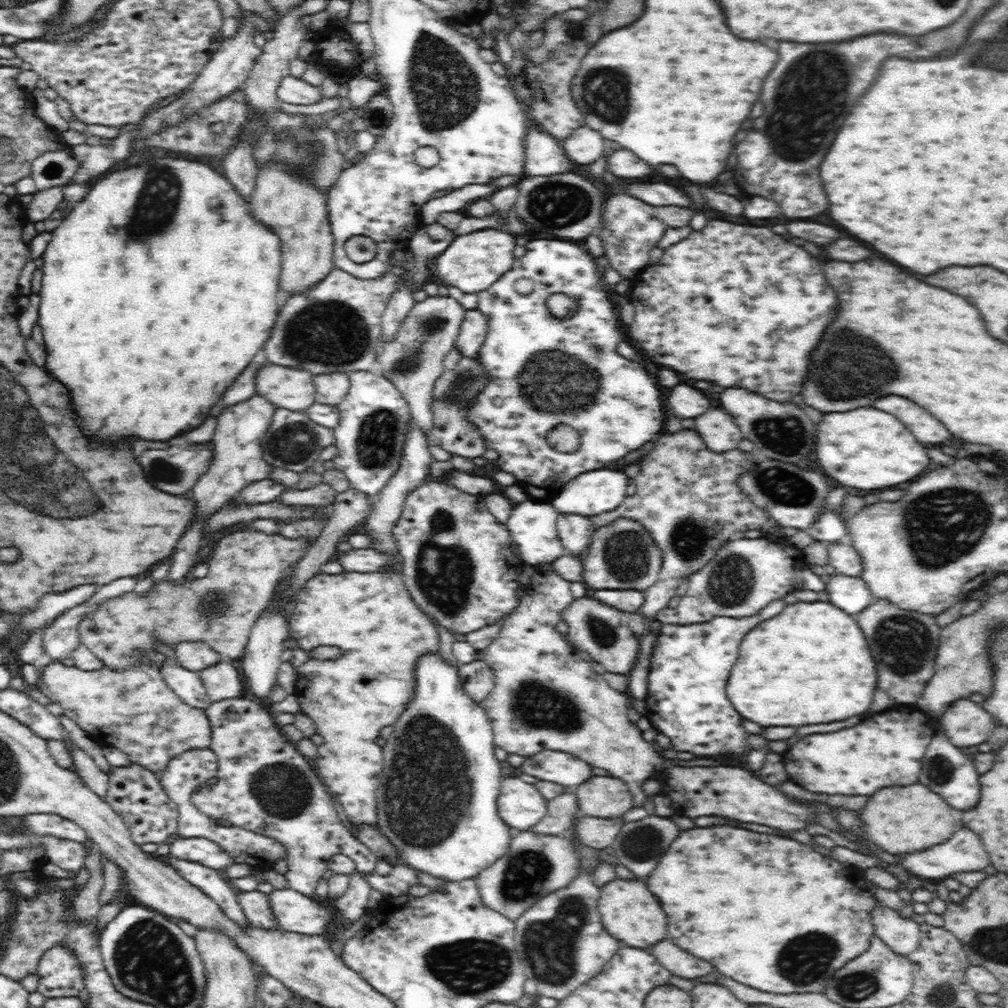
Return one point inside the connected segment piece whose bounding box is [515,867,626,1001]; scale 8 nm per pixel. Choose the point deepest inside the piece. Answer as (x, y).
(562, 942)

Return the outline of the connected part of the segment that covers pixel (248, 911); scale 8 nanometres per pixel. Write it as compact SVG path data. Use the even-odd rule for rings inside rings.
M262 891L238 892L237 904L240 905L241 914L252 927L264 927L272 931L280 929L274 923L272 912L269 910L268 895Z

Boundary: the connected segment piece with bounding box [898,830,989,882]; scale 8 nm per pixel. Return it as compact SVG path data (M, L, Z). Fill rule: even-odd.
M956 830L956 834L938 846L932 846L924 852L914 852L914 854L906 854L906 856L898 856L899 862L904 864L904 868L909 874L916 875L920 879L936 882L950 877L958 872L974 872L981 871L989 865L989 860L985 850L976 842L976 838L972 838L972 834L964 834L964 830Z

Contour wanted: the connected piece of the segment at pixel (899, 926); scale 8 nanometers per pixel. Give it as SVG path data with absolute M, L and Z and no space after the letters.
M879 901L870 911L870 919L879 937L892 951L908 957L920 948L919 925L912 919L902 917L898 911L882 905Z

